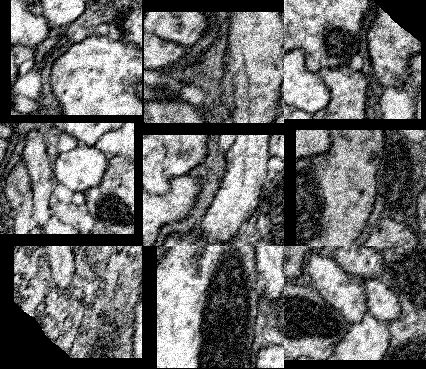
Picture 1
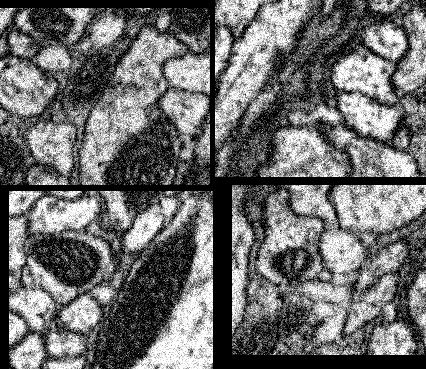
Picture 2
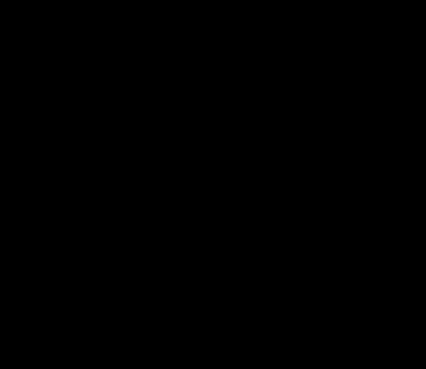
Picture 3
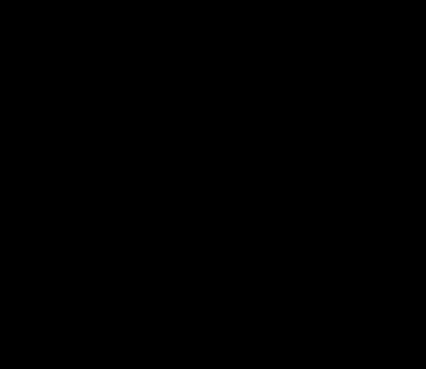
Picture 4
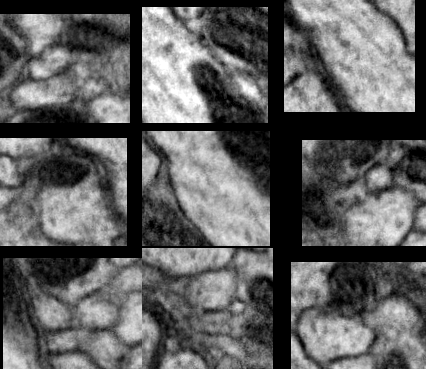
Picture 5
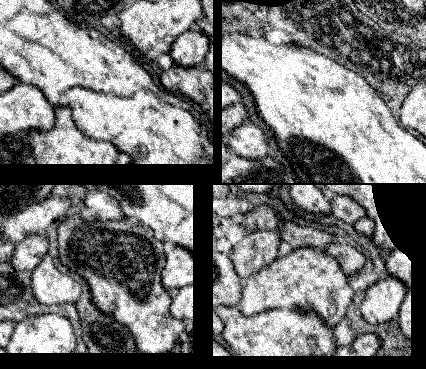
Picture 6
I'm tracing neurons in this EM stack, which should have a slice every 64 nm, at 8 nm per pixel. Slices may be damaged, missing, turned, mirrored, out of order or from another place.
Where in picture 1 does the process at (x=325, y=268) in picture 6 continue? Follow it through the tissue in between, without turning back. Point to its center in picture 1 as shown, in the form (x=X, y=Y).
(x=93, y=81)

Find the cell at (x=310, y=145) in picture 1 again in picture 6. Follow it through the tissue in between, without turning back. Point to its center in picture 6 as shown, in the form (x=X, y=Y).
(x=184, y=267)

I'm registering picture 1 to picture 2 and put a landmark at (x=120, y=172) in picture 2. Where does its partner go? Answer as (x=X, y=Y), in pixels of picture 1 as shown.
(x=314, y=223)

